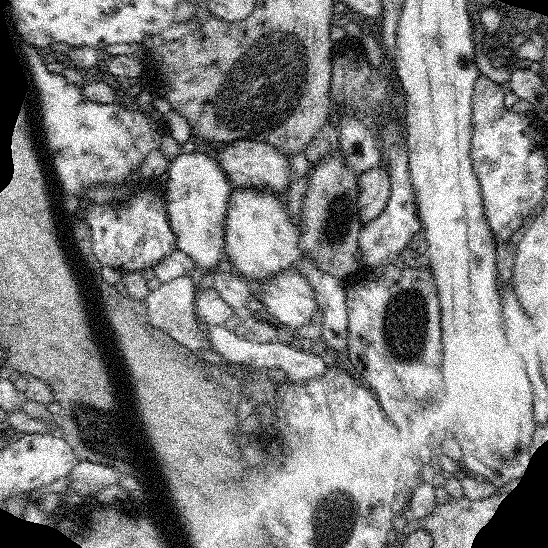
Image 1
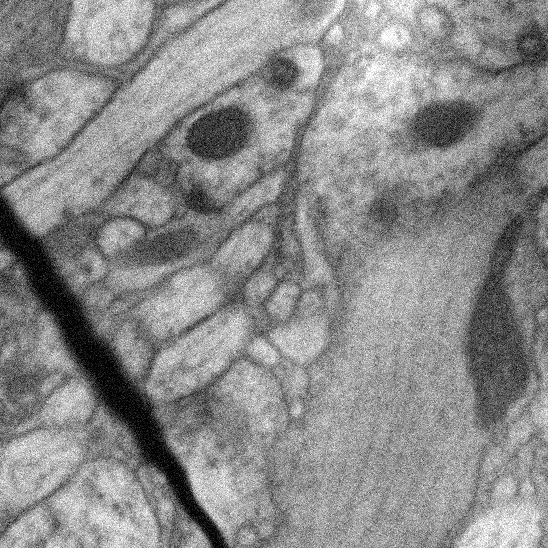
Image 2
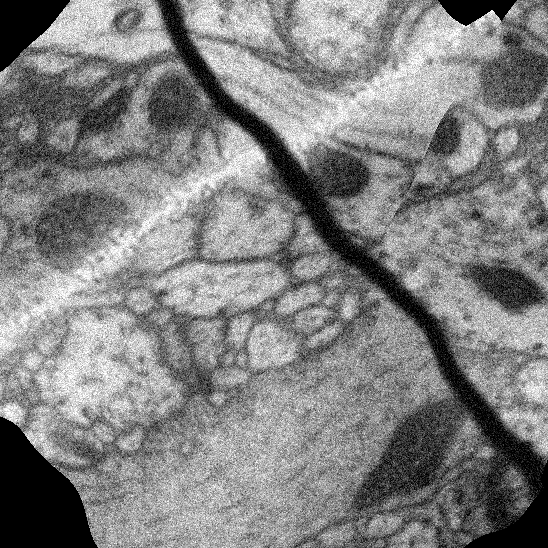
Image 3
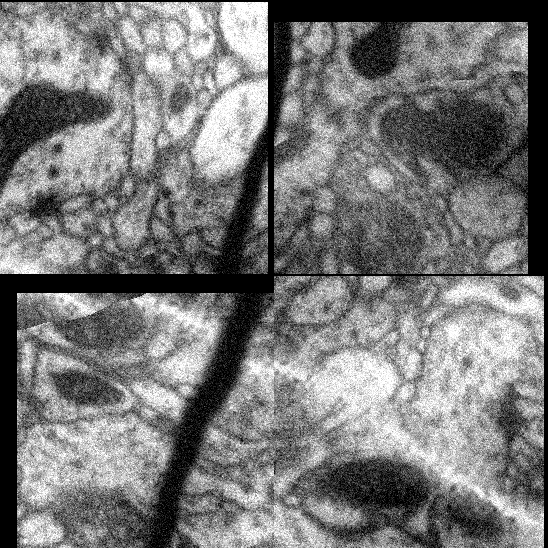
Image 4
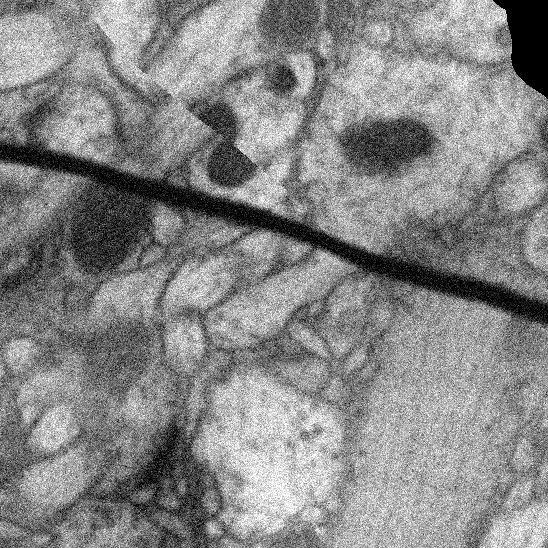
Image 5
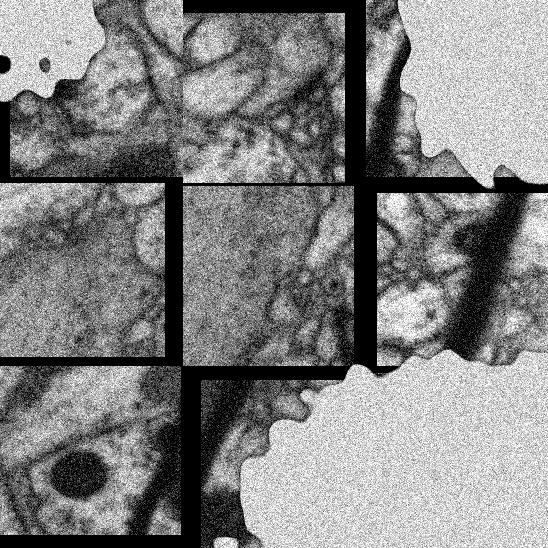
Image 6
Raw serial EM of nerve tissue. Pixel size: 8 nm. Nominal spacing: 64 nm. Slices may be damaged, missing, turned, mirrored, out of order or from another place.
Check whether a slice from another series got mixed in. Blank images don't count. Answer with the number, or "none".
4

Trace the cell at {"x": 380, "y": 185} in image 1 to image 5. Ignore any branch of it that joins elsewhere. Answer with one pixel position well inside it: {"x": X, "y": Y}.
{"x": 167, "y": 225}

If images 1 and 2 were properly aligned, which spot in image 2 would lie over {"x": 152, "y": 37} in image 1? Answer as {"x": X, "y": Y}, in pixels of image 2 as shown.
{"x": 125, "y": 464}

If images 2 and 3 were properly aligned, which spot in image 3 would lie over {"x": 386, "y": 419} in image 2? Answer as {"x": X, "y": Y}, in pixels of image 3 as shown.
{"x": 279, "y": 466}

